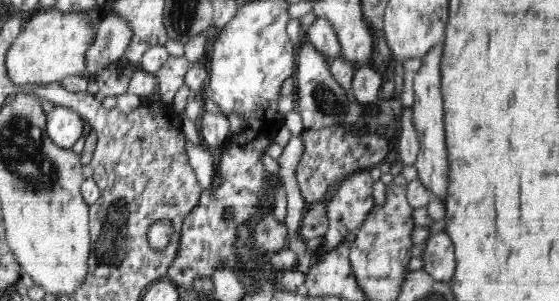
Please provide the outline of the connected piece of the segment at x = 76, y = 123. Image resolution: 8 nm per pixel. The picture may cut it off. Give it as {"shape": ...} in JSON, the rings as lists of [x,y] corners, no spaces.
{"shape":[[[56,105],[46,116],[46,130],[49,139],[57,147],[72,149],[76,142],[83,137],[84,120],[71,108]]]}

